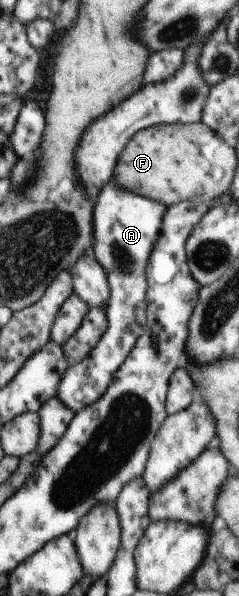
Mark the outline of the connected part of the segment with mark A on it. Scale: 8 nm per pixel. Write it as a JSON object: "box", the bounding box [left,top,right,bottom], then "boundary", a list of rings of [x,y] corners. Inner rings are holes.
{"box":[58,182,167,412],"boundary":[[[114,182],[106,184],[96,200],[94,206],[94,216],[92,216],[92,253],[95,259],[102,265],[106,273],[108,284],[110,287],[110,296],[107,300],[105,313],[107,316],[107,329],[100,337],[98,344],[90,351],[90,354],[79,363],[70,365],[62,377],[61,383],[58,385],[58,397],[66,406],[69,406],[78,412],[82,406],[92,404],[94,400],[98,400],[98,396],[102,396],[102,392],[106,392],[106,388],[112,384],[114,380],[114,372],[120,368],[120,364],[126,360],[128,352],[134,348],[138,336],[144,332],[144,326],[147,323],[147,289],[149,284],[147,281],[147,268],[149,267],[149,258],[154,250],[155,244],[161,235],[163,216],[166,214],[167,208],[161,202],[154,202],[148,198],[142,198],[138,194],[126,192],[122,188],[118,188]]]}

